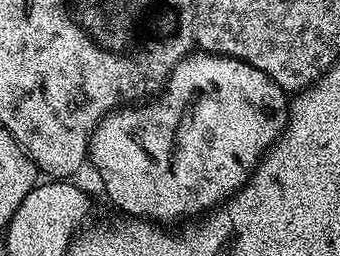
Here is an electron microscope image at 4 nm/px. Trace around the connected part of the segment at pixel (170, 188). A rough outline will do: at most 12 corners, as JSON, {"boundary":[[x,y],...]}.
{"boundary":[[188,54],[159,100],[89,141],[122,215],[158,224],[236,194],[290,95]]}

